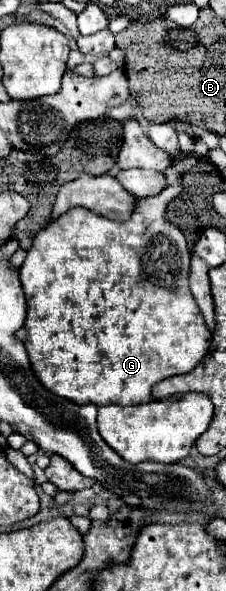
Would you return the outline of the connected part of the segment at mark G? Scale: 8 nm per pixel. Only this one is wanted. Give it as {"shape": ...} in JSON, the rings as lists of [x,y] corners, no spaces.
{"shape":[[[176,182],[170,188],[164,188],[162,194],[158,196],[148,196],[148,198],[138,198],[134,212],[130,216],[130,220],[126,222],[114,222],[108,218],[102,218],[86,208],[72,208],[70,212],[62,214],[58,220],[50,222],[46,228],[42,228],[42,232],[38,232],[38,236],[32,242],[32,248],[26,254],[24,264],[20,266],[18,274],[20,274],[20,282],[22,282],[22,290],[26,296],[26,304],[28,304],[28,316],[24,326],[16,332],[16,338],[24,342],[28,356],[30,356],[30,364],[38,376],[38,380],[56,396],[68,398],[76,404],[86,404],[92,402],[96,406],[106,406],[106,404],[120,404],[120,406],[136,406],[136,404],[146,404],[150,402],[150,390],[156,382],[176,376],[176,374],[186,374],[190,370],[196,368],[196,364],[206,356],[206,352],[210,350],[210,332],[206,328],[204,316],[200,314],[200,308],[188,288],[188,274],[190,274],[190,260],[192,260],[192,252],[186,244],[184,234],[166,220],[166,206],[170,202],[170,198],[176,198],[182,194],[182,184]]]}

